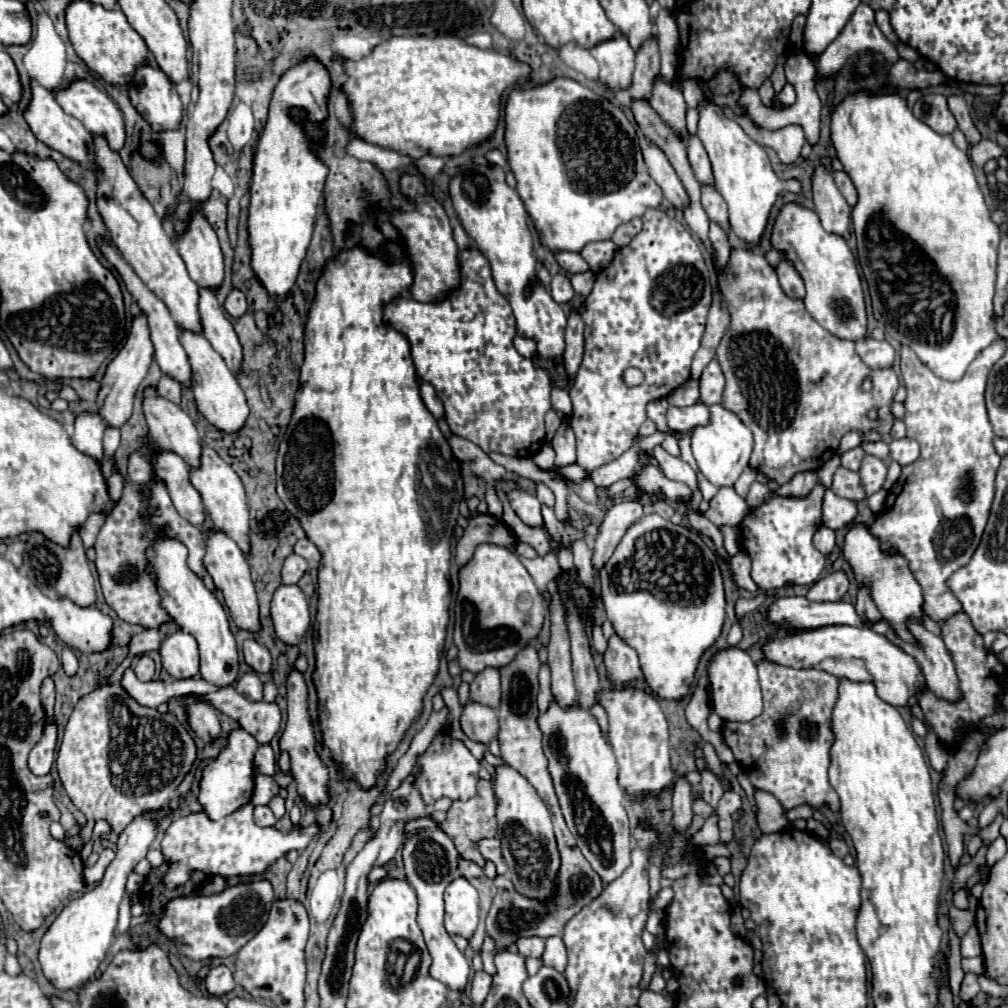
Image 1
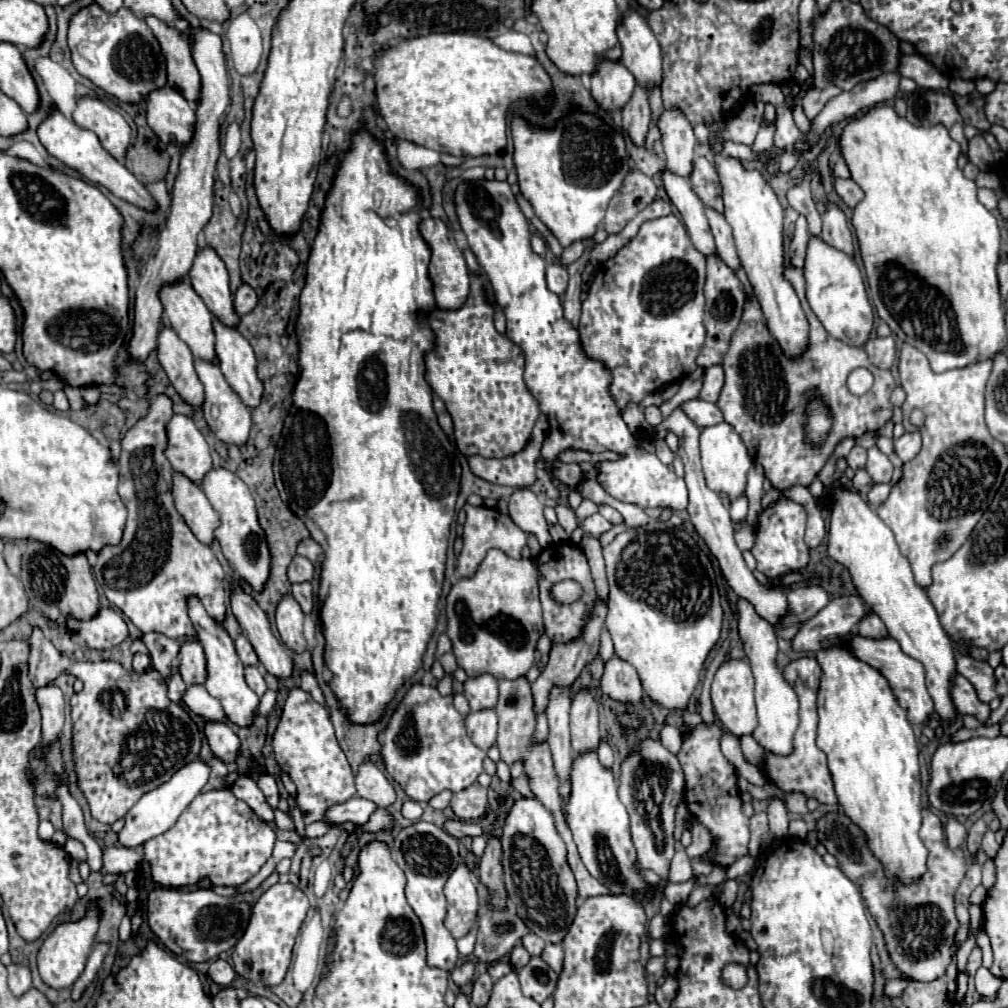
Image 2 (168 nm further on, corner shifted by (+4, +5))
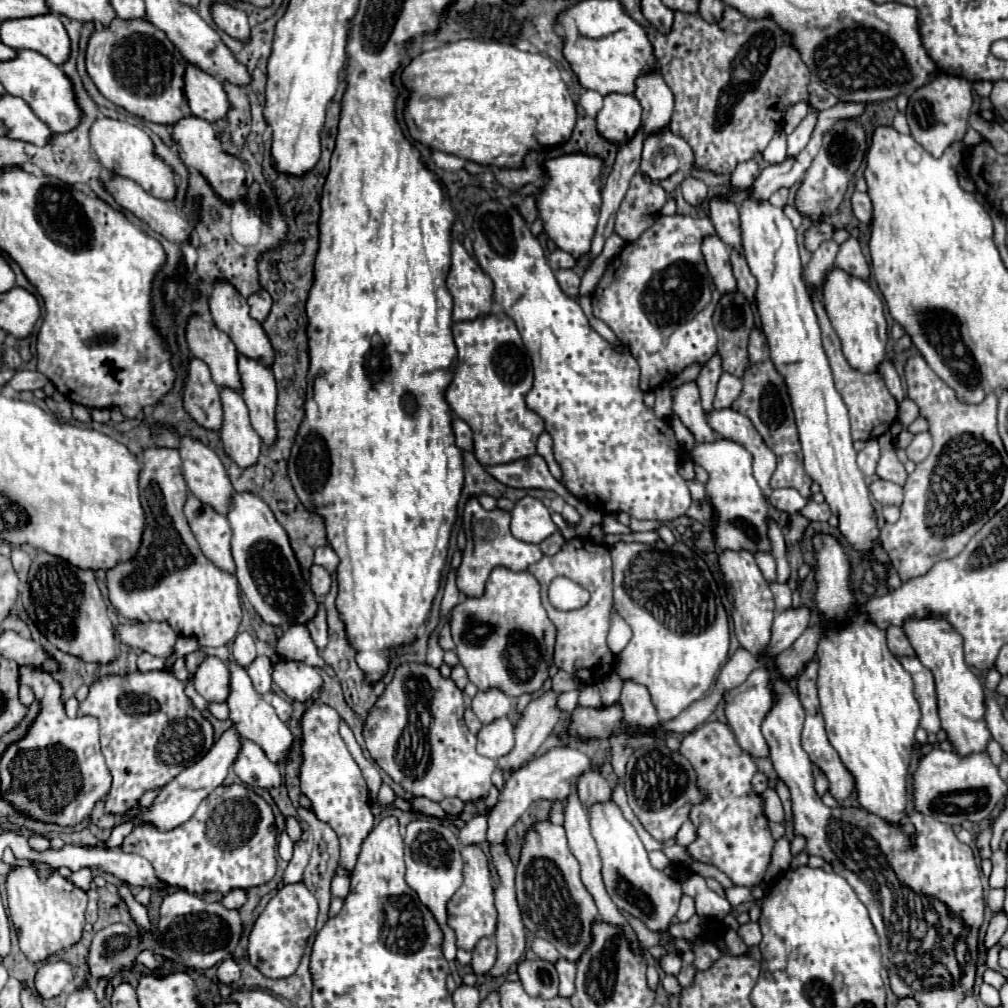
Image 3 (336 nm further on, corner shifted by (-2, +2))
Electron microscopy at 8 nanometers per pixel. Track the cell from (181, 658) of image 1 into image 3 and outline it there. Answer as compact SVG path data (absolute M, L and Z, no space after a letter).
M207 656L195 672L195 690L207 702L225 702L227 700L227 664L215 656Z

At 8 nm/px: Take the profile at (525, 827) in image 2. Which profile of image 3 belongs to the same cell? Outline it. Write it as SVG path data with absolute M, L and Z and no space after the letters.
M537 820L529 826L517 864L517 902L529 932L549 940L563 958L575 962L591 942L591 922L599 920L597 906L581 882L579 862L567 848L563 826Z

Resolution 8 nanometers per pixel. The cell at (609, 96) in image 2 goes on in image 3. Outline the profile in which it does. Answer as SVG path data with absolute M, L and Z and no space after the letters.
M607 94L603 100L603 108L597 112L597 130L603 138L613 144L623 144L631 138L641 126L641 104L635 94Z

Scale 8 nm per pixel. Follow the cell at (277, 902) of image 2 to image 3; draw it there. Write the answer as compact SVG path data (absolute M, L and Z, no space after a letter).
M303 882L297 884L285 884L265 906L265 910L259 914L251 934L249 934L249 946L247 946L247 960L251 966L255 966L263 976L271 980L289 978L295 974L301 956L305 952L307 940L315 930L315 918L317 918L317 900L309 892L309 888Z

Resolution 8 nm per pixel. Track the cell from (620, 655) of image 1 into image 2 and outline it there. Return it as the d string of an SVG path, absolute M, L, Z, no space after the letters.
M617 655L605 663L605 673L601 679L601 689L611 699L619 703L639 703L643 697L643 687L633 665L619 659Z

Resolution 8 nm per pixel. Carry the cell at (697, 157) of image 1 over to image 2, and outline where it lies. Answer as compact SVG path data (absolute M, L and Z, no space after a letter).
M699 157L693 173L691 173L691 187L697 197L703 201L705 207L713 207L715 211L723 211L721 203L721 183L717 179L717 167L705 157Z

